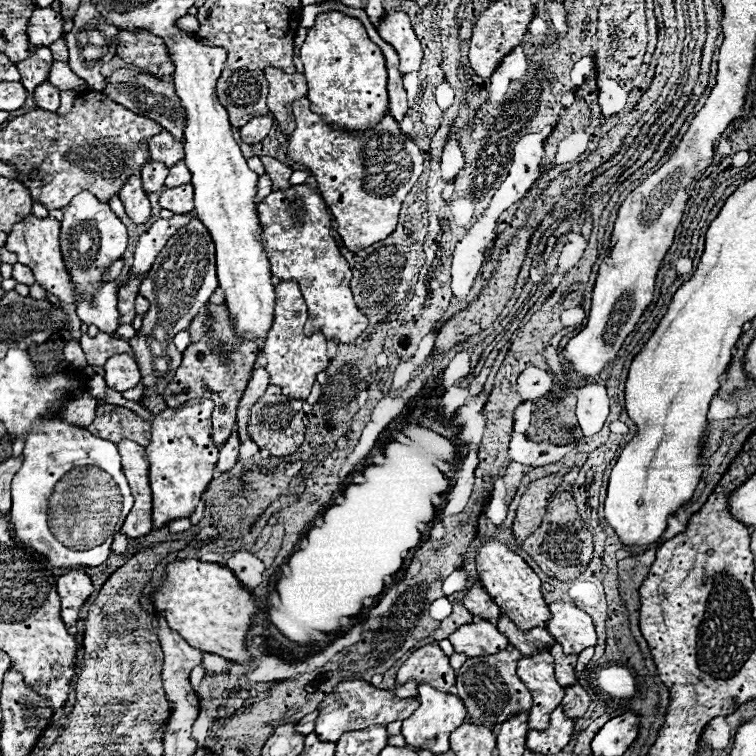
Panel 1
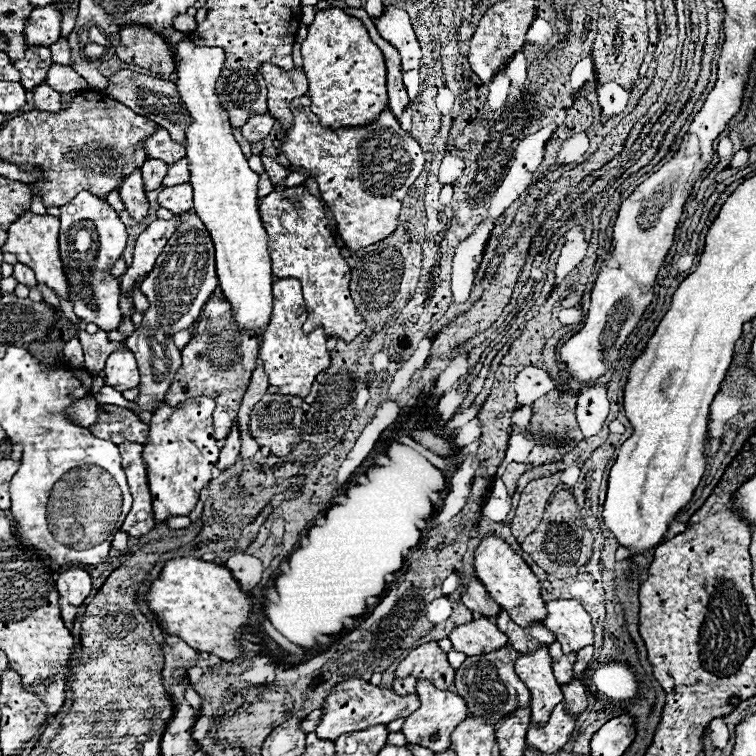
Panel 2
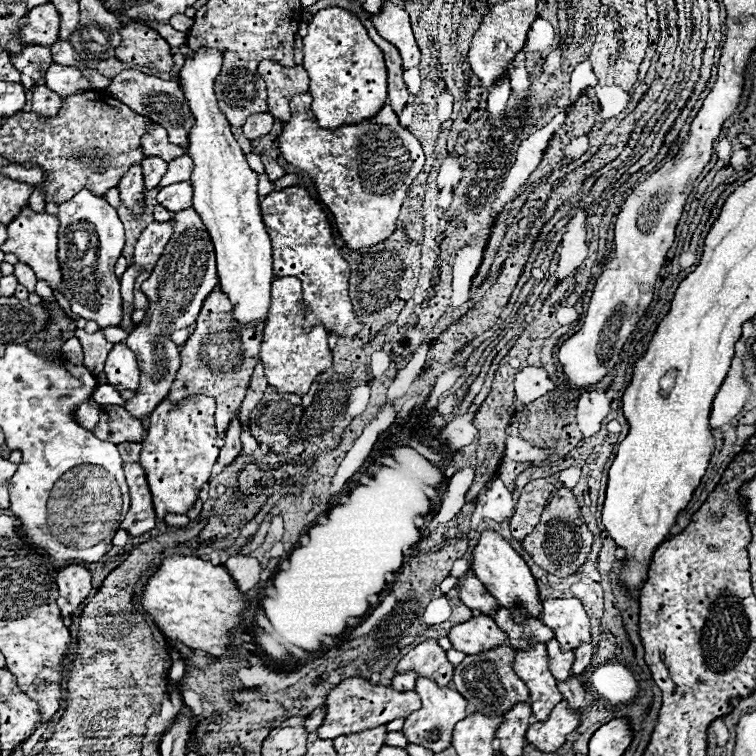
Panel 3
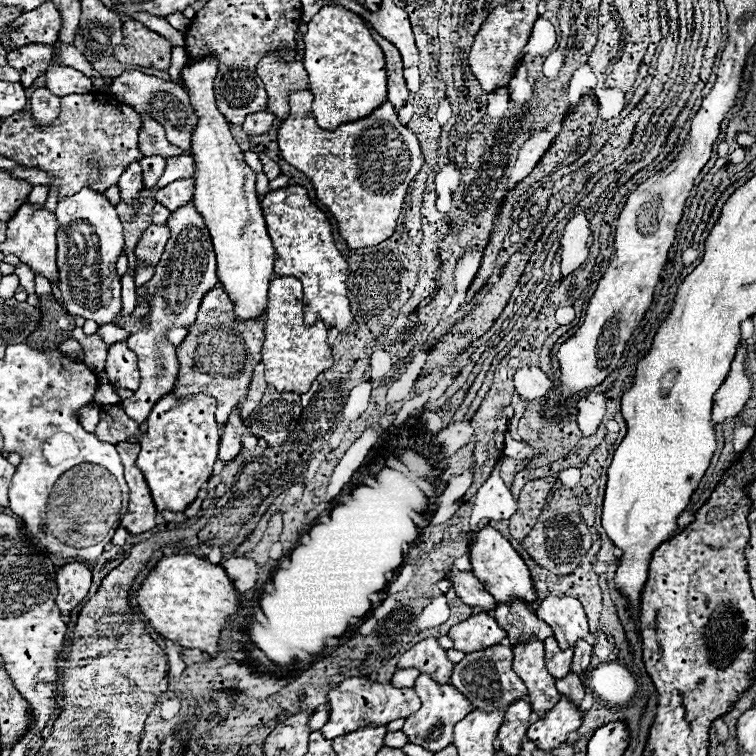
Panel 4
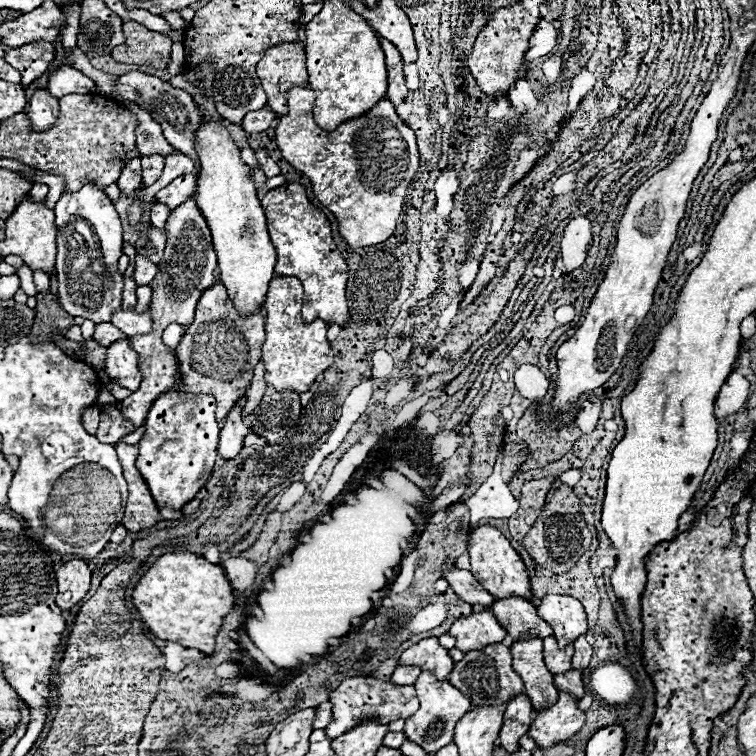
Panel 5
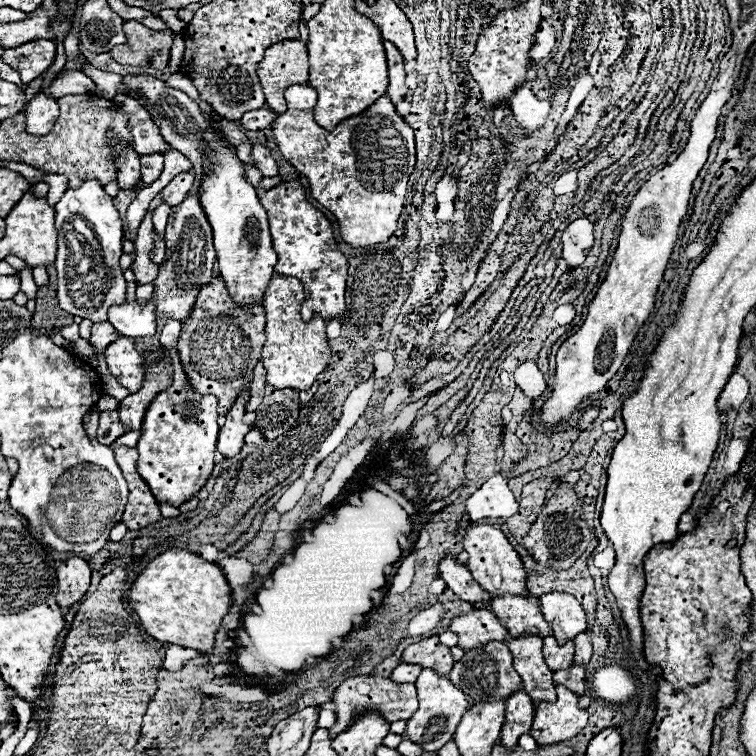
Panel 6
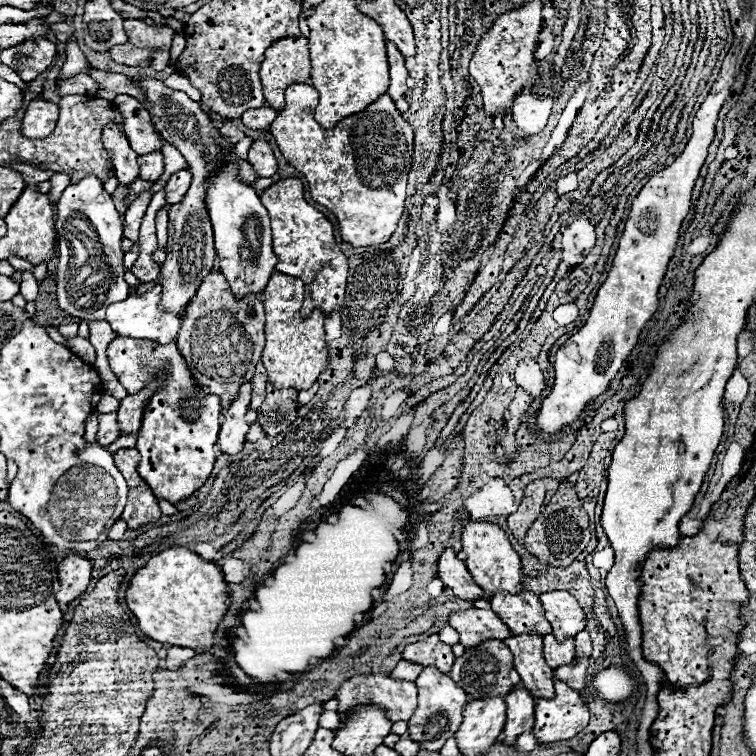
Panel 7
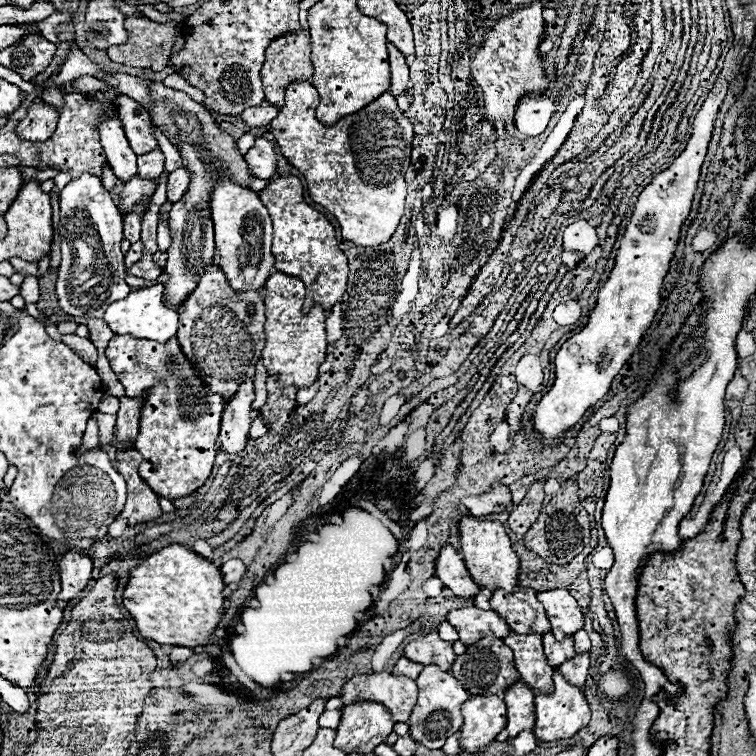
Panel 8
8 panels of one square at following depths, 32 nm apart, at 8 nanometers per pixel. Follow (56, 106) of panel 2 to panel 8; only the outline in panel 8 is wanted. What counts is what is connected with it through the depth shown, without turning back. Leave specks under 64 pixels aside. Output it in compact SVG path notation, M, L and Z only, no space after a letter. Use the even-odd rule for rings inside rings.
M34 102L28 106L28 114L20 120L16 132L26 140L46 140L52 136L58 122L58 110L46 102Z

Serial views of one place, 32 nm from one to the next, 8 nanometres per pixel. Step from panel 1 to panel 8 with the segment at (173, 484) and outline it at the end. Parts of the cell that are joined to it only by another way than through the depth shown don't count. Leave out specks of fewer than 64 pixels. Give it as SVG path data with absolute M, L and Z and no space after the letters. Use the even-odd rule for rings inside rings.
M114 336L106 348L106 356L128 396L138 396L142 390L150 390L142 406L140 434L134 444L142 454L140 476L160 498L168 498L170 502L190 496L212 472L216 456L214 446L224 408L222 396L212 394L206 384L202 384L194 366L190 366L182 354L176 338L170 338L168 344L158 344L132 336Z

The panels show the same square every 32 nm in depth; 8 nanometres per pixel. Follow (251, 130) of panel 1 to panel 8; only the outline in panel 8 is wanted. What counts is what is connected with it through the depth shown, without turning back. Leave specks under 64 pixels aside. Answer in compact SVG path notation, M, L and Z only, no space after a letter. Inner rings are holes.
M264 102L262 106L256 106L256 108L246 108L246 112L242 112L242 120L248 128L262 128L262 126L268 126L274 118L278 116L278 108Z

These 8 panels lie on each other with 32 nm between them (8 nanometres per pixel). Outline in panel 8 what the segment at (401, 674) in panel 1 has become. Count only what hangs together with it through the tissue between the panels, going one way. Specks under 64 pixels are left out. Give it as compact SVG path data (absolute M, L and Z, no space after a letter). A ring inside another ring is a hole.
M430 632L420 640L406 644L404 658L414 660L418 664L436 664L446 672L452 668L456 654L452 652L452 644L438 638L438 632Z

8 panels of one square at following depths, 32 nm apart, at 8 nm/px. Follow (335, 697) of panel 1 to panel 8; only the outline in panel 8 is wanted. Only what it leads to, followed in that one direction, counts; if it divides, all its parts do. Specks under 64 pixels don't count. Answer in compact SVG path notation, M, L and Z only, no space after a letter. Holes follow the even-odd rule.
M378 672L350 678L338 696L342 698L342 706L378 702L388 708L394 722L406 722L416 706L418 688L410 678L396 678L390 672Z

